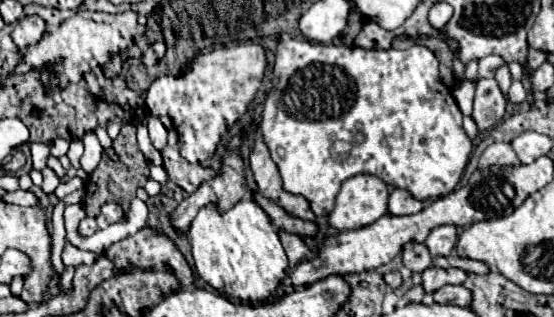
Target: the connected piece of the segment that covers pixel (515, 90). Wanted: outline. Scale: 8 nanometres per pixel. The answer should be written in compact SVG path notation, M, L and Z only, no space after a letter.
M513 81L511 89L509 89L509 101L511 103L523 103L525 97L527 97L527 91L525 91L523 83L521 81Z

